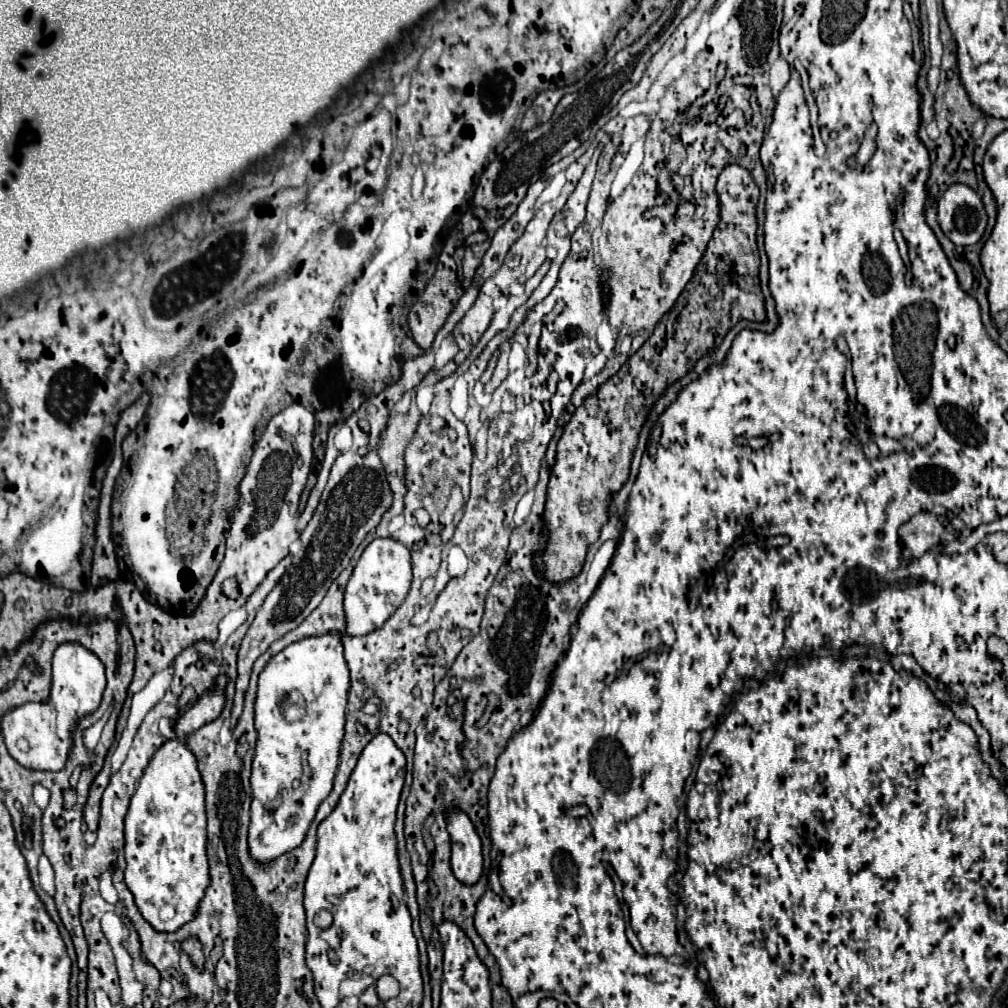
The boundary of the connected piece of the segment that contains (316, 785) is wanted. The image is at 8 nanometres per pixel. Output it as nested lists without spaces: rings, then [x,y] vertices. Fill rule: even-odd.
[[[318,635],[318,637],[304,637],[280,653],[276,653],[264,671],[258,677],[258,697],[256,697],[256,729],[258,729],[258,743],[256,755],[252,761],[252,811],[250,811],[250,829],[248,829],[248,849],[252,861],[266,867],[276,857],[296,849],[312,823],[318,805],[328,797],[334,781],[334,773],[338,767],[338,753],[340,743],[344,737],[344,717],[346,717],[346,695],[350,687],[350,671],[344,659],[344,645],[332,635]],[[298,691],[304,699],[304,709],[296,715],[288,715],[290,707],[290,693]],[[308,753],[308,769],[310,775],[304,775],[302,755]],[[292,781],[300,781],[298,787],[292,787]],[[296,813],[296,825],[288,825],[288,817]]]

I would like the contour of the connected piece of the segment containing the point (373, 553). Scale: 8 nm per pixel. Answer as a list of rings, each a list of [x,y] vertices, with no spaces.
[[[386,537],[374,539],[358,559],[352,577],[344,591],[344,613],[346,613],[346,629],[342,635],[368,635],[372,629],[382,627],[388,617],[402,605],[408,595],[412,581],[412,561],[410,551],[400,541]]]

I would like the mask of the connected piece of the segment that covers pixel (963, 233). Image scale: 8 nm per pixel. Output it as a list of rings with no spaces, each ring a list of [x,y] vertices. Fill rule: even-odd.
[[[950,185],[938,201],[938,223],[954,245],[974,245],[986,229],[980,197],[968,185]]]

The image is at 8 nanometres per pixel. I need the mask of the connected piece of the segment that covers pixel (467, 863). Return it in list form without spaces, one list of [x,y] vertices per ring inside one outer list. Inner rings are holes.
[[[448,811],[448,833],[452,837],[452,871],[464,885],[474,885],[482,875],[482,843],[462,811]]]

